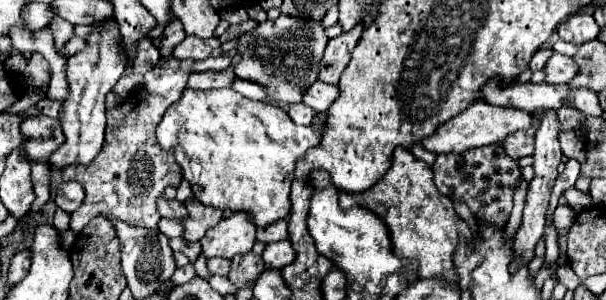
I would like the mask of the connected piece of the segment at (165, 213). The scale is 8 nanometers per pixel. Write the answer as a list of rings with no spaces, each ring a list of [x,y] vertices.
[[[160,196],[158,212],[162,214],[162,218],[168,218],[168,220],[176,220],[176,222],[186,220],[186,206],[180,204],[178,200],[164,200],[164,196]]]

